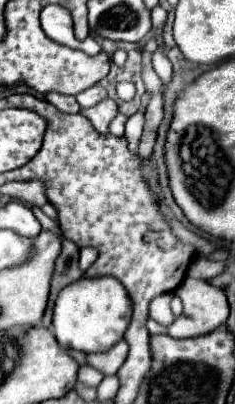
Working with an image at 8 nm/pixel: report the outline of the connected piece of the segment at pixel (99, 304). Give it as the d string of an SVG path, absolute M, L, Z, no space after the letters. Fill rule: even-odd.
M81 277L73 285L67 285L57 301L53 311L53 335L63 349L75 349L83 353L103 353L109 351L117 341L123 339L123 333L129 325L131 305L125 287L113 277Z

